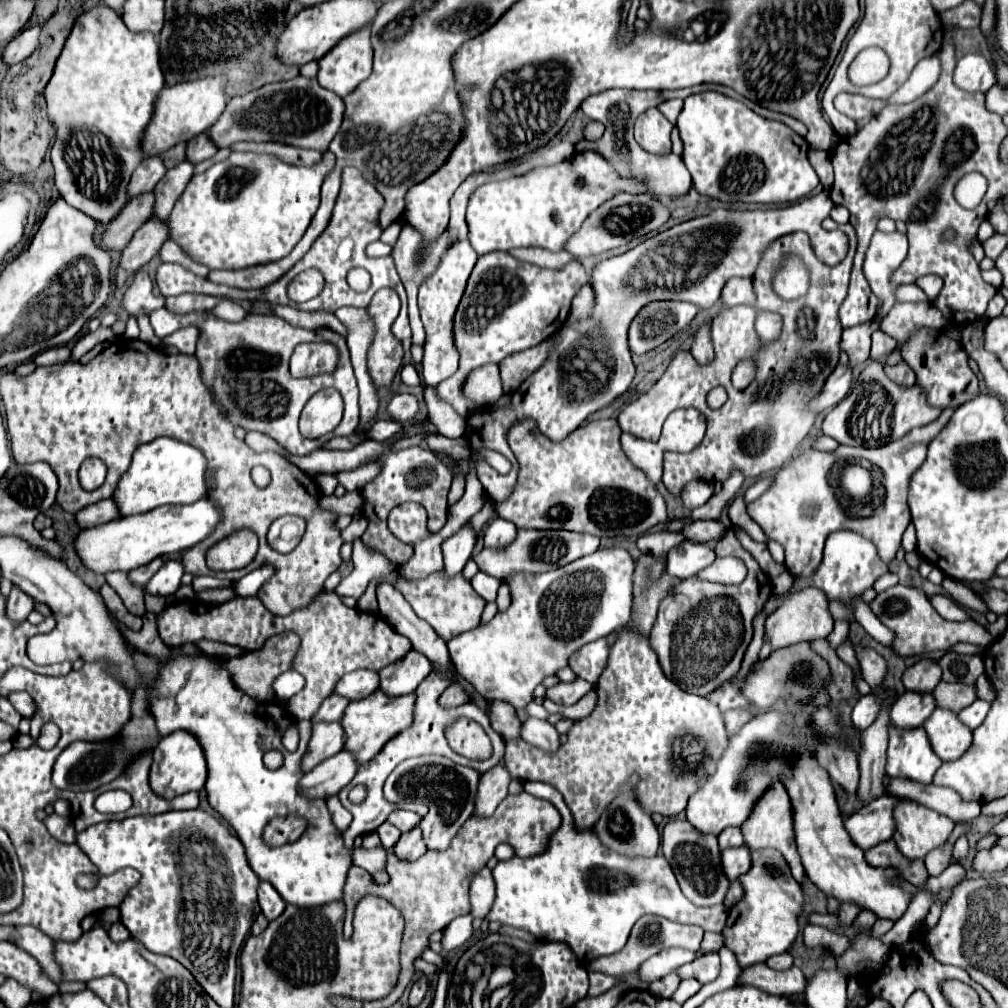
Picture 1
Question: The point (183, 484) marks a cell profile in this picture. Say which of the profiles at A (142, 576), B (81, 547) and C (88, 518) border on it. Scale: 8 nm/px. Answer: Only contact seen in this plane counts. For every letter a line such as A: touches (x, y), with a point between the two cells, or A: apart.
A: apart
B: touches (161, 505)
C: touches (115, 506)

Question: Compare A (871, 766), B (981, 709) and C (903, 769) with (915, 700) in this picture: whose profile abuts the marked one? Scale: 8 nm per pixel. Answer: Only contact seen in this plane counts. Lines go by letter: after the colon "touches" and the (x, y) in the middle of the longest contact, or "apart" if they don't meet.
A: touches (888, 715)
B: apart
C: touches (905, 727)

